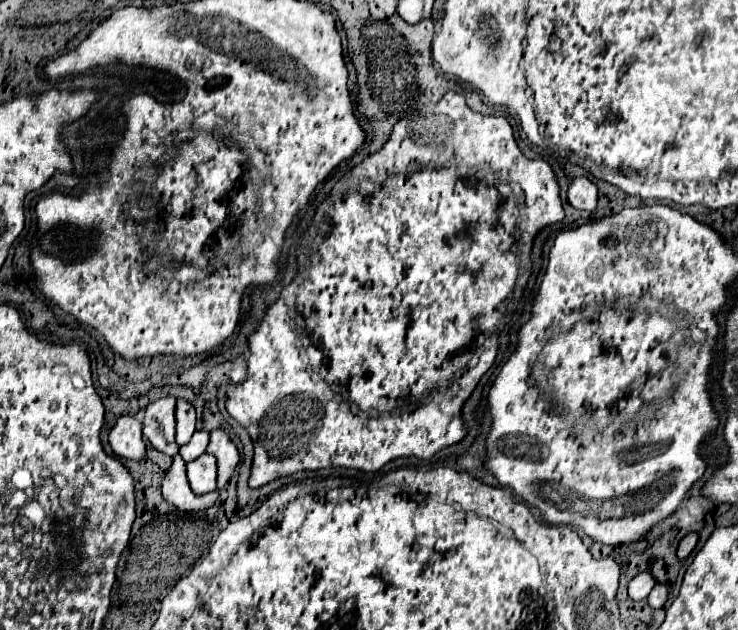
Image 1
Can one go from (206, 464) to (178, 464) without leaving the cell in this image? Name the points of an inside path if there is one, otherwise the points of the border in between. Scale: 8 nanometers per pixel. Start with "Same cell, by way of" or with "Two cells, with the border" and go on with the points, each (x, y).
Two cells, with the border (187, 463), (187, 477), (192, 492), (195, 492), (197, 495), (202, 495), (217, 490)

